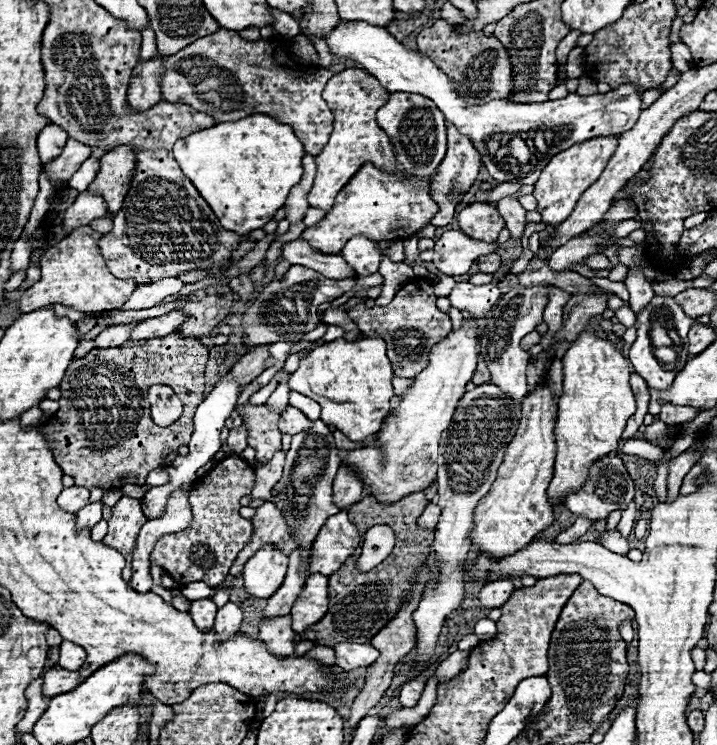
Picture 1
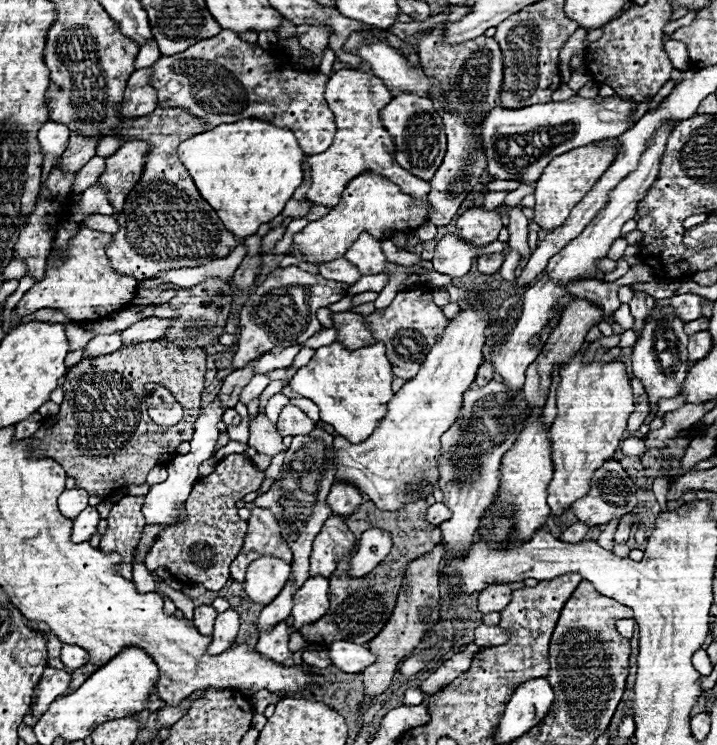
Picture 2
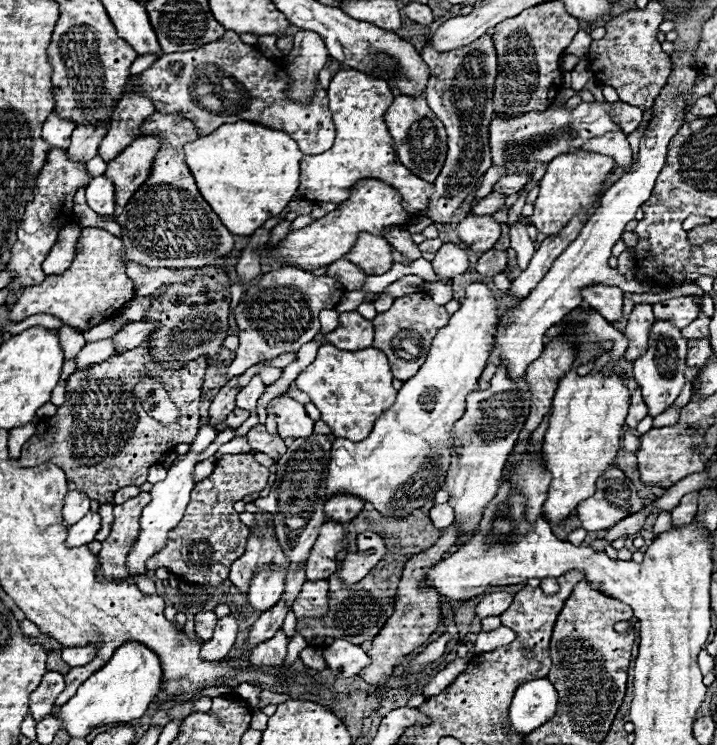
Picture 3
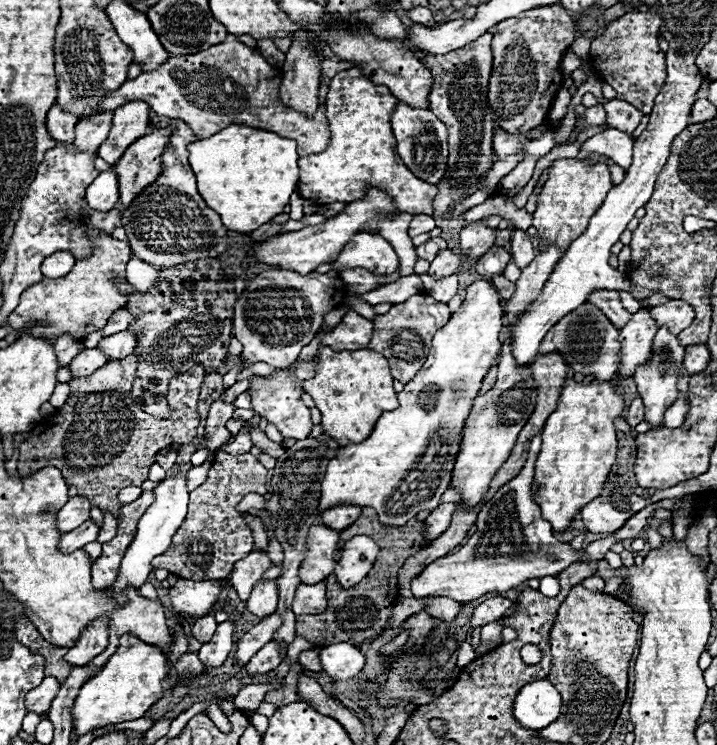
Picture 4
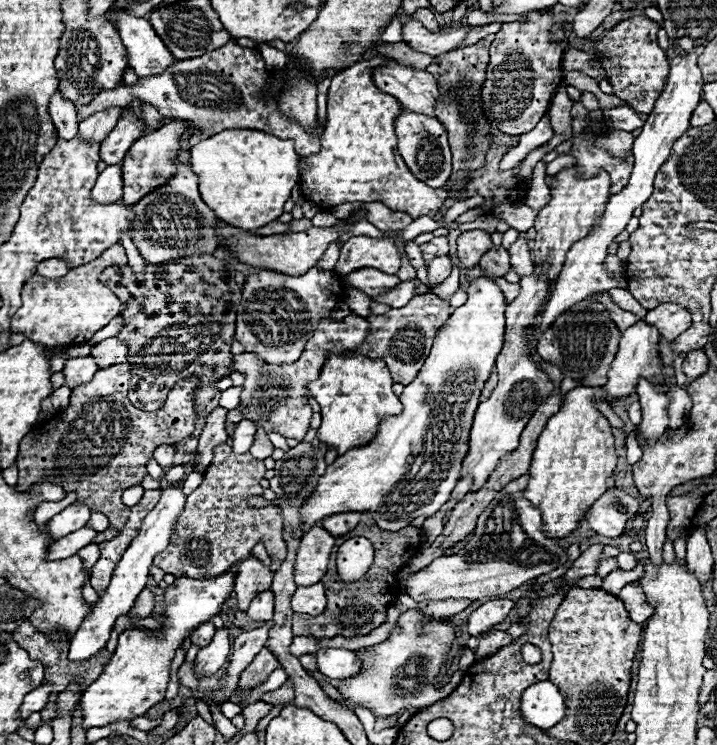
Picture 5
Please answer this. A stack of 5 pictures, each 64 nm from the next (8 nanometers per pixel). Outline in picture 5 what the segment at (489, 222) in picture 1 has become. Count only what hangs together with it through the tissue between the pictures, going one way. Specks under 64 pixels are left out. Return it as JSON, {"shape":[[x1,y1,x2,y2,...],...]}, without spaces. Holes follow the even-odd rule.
{"shape":[[468,230,458,236,458,260,466,270,478,266,488,248,492,248,492,240,490,234,484,230]]}

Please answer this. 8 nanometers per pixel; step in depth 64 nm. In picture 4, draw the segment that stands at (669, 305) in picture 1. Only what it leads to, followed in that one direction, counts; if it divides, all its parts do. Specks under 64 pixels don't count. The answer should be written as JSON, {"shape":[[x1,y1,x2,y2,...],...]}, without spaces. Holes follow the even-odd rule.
{"shape":[[658,328,656,336,654,336,654,346,652,346,652,358,650,358,648,366,638,368,634,374,634,380,638,384,638,396,642,398,644,408,646,408,644,420,650,424,650,430,656,430,662,426,664,412,678,396,676,382,678,382,678,368,682,368,682,358,684,358,684,348,676,340,676,336,670,334,666,328]]}

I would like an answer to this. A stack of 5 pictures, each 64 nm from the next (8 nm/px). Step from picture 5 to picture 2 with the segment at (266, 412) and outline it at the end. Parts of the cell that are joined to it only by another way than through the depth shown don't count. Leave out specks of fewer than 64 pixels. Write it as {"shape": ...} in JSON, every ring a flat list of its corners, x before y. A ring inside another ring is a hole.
{"shape":[[338,312,332,316,334,328,338,330,336,342,340,342,344,348,360,348,364,344,372,344,374,338,366,328,366,322,356,312],[288,402,280,410,280,420,278,420,278,432,282,436,300,436,312,432,316,426,314,420,310,420,298,406]]}

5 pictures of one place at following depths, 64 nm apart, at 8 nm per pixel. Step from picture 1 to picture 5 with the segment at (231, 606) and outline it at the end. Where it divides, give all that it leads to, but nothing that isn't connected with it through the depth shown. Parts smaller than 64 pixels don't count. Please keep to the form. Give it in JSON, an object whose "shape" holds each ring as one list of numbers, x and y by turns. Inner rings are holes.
{"shape":[[222,628,214,634,214,640,208,646,198,650,198,656,196,656,196,662,194,662,194,668,192,668,194,674,198,678,216,674,224,666,228,652,230,652,228,628]]}

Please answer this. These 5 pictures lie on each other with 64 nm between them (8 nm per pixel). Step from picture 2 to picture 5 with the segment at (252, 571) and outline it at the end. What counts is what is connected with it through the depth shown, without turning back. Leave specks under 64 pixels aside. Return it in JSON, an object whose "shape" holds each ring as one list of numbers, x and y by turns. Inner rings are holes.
{"shape":[[270,590,258,594,248,612,246,612,254,622,266,622,266,620,272,620,272,614,274,614,274,594]]}

